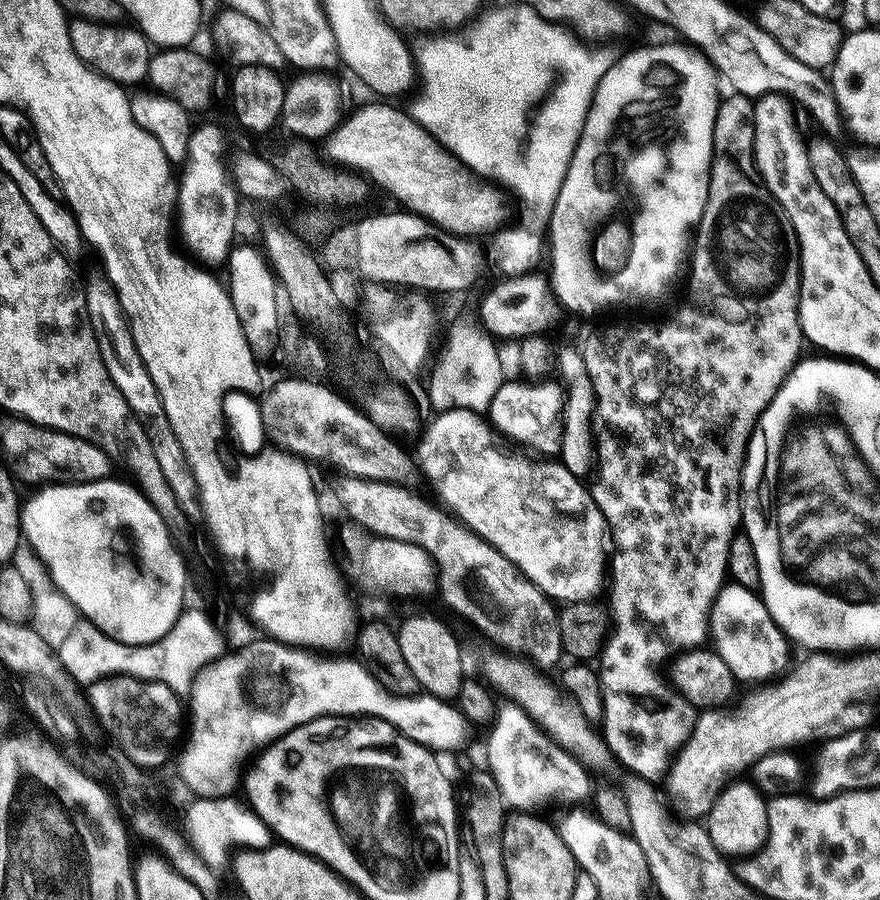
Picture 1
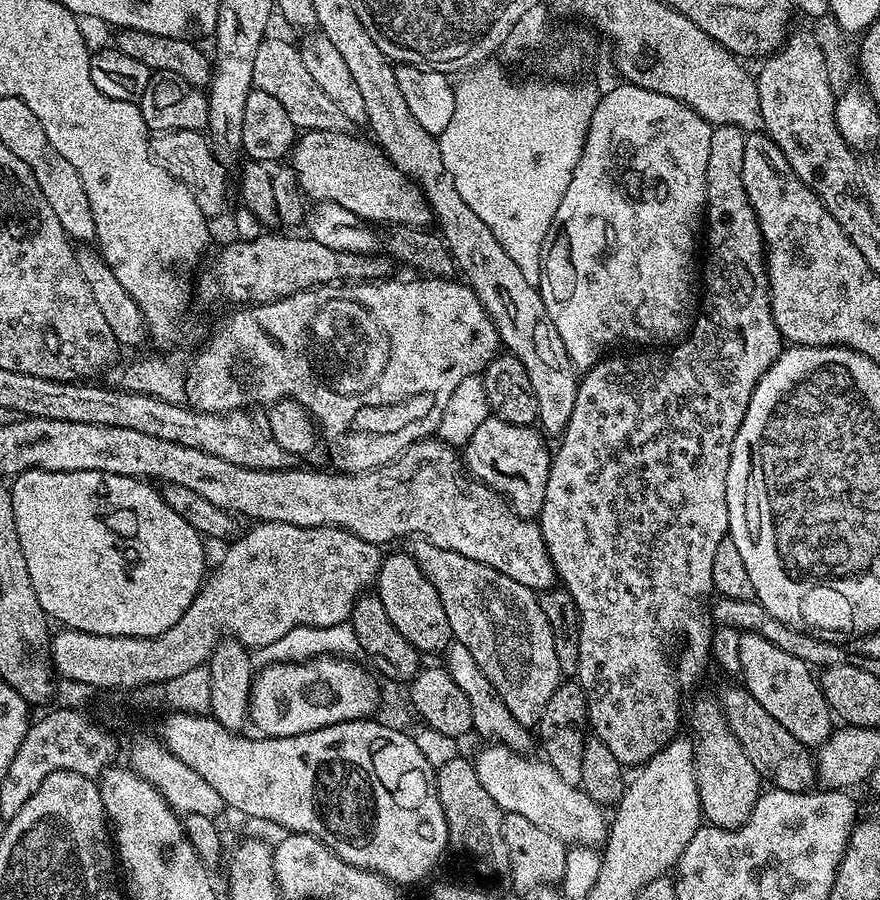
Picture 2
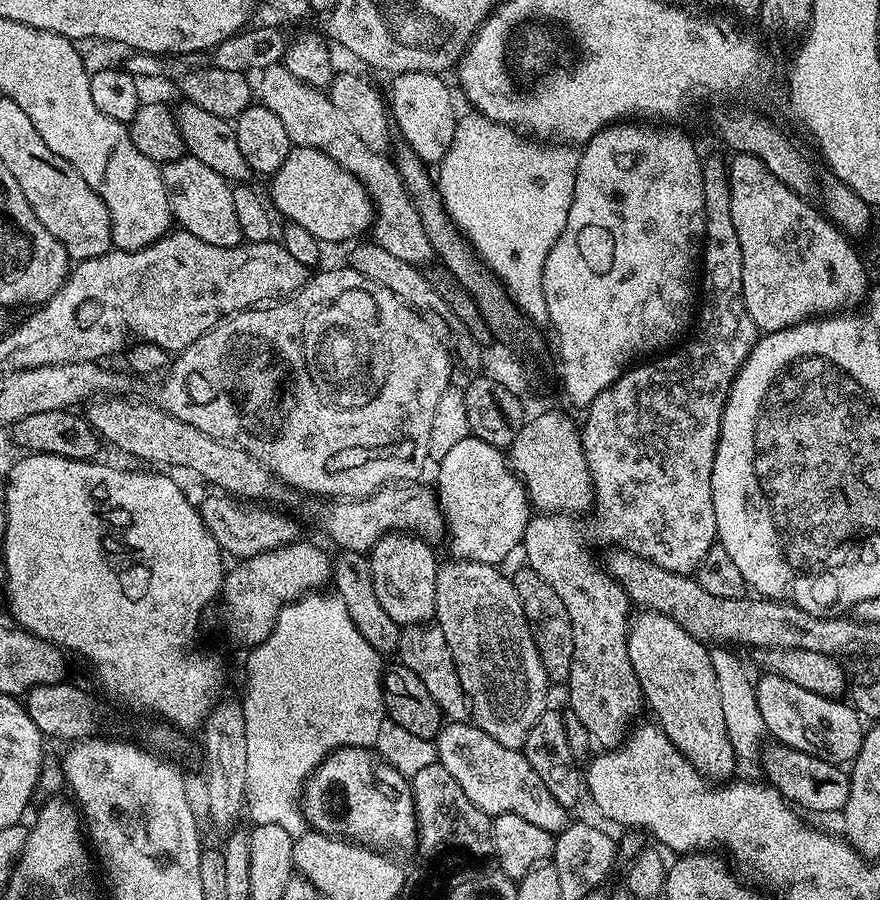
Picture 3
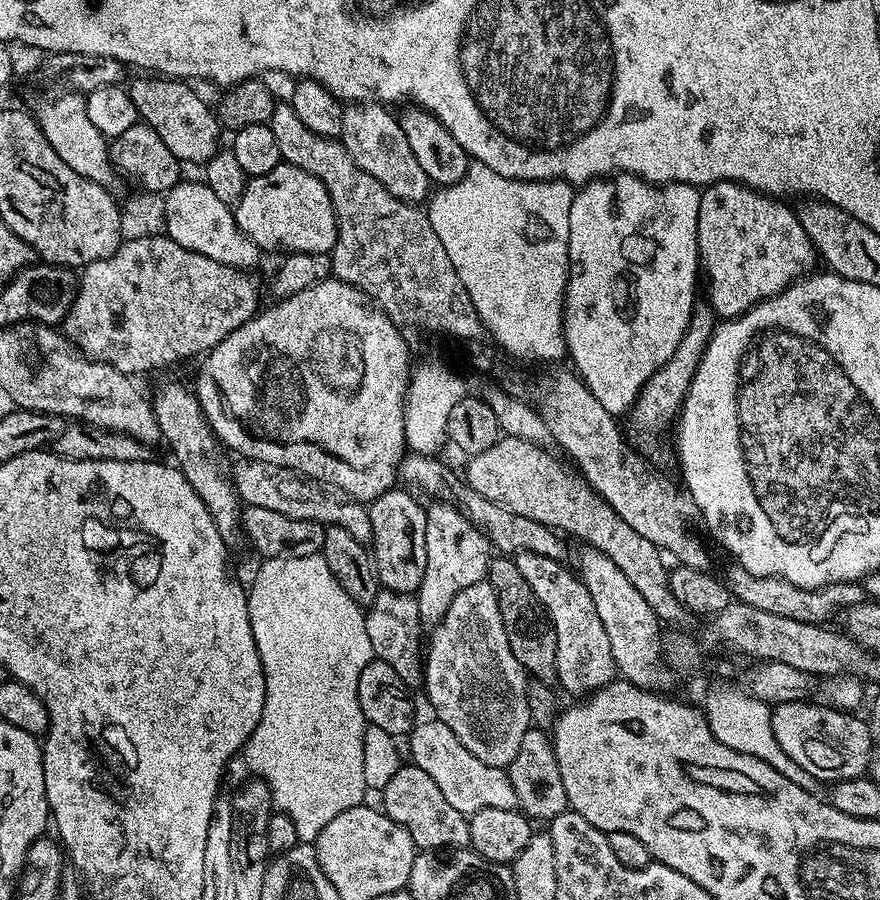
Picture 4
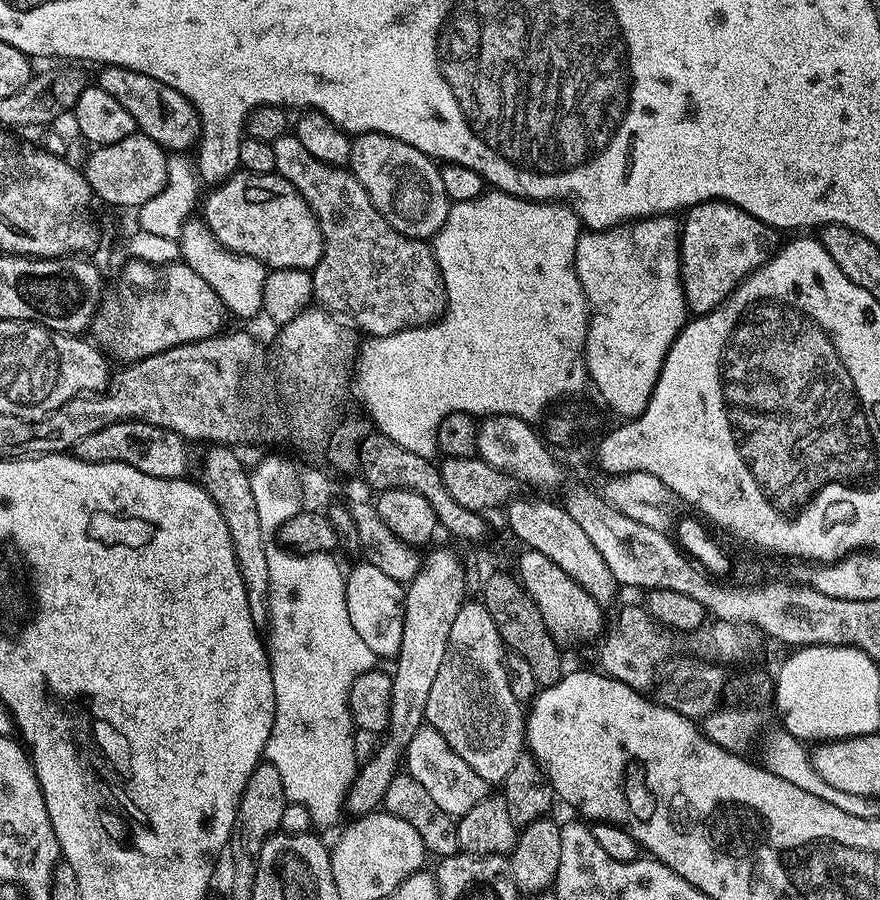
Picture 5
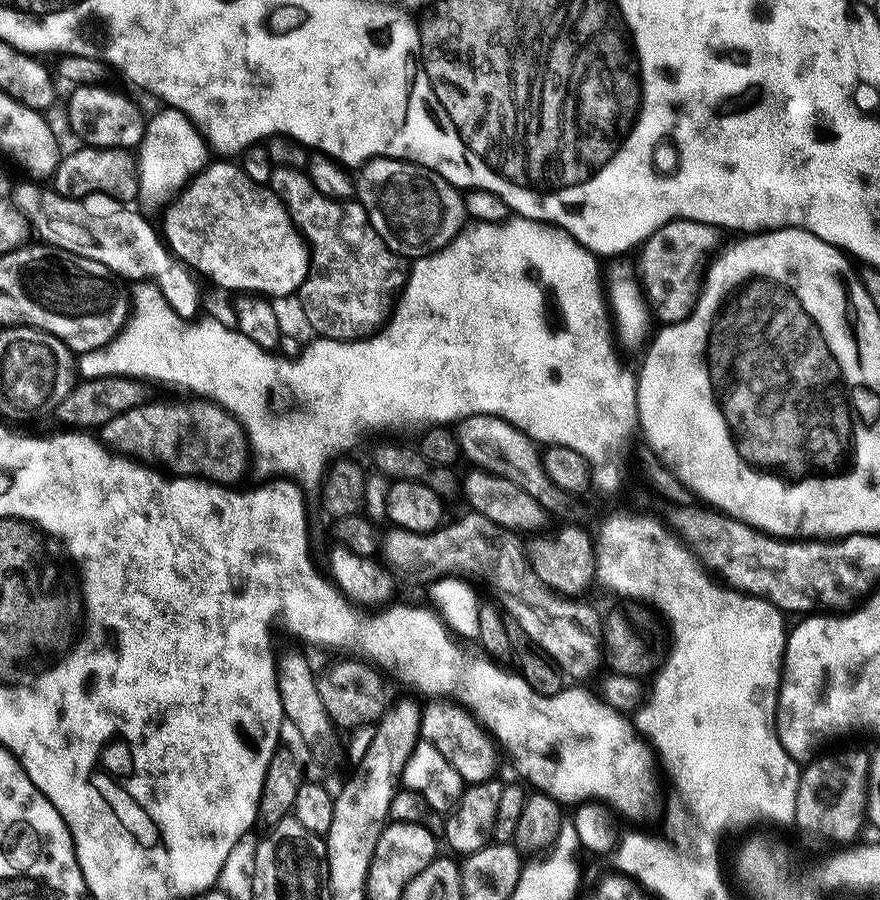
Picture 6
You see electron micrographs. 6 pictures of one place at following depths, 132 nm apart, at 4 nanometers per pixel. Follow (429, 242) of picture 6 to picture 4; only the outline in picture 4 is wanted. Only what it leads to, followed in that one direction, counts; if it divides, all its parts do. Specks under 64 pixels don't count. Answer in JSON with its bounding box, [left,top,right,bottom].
[338,102,430,205]

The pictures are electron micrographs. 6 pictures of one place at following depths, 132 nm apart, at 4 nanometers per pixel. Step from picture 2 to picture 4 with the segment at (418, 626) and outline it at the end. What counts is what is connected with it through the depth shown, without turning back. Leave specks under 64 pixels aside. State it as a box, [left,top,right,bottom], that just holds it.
[367,486,426,594]

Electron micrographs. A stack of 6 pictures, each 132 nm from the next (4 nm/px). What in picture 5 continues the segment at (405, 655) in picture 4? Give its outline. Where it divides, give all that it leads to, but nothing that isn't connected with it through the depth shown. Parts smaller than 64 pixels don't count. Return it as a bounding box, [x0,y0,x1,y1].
[344,560,405,659]

